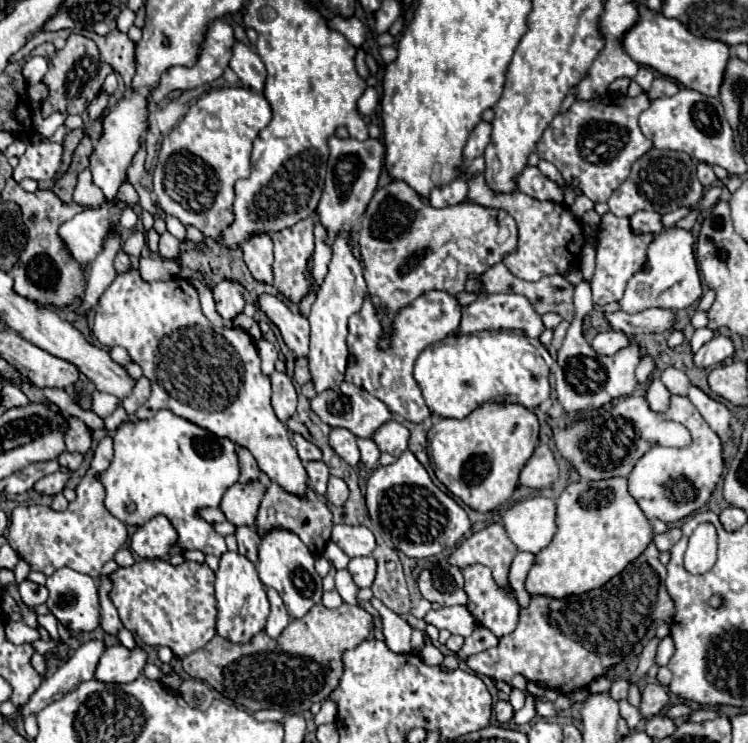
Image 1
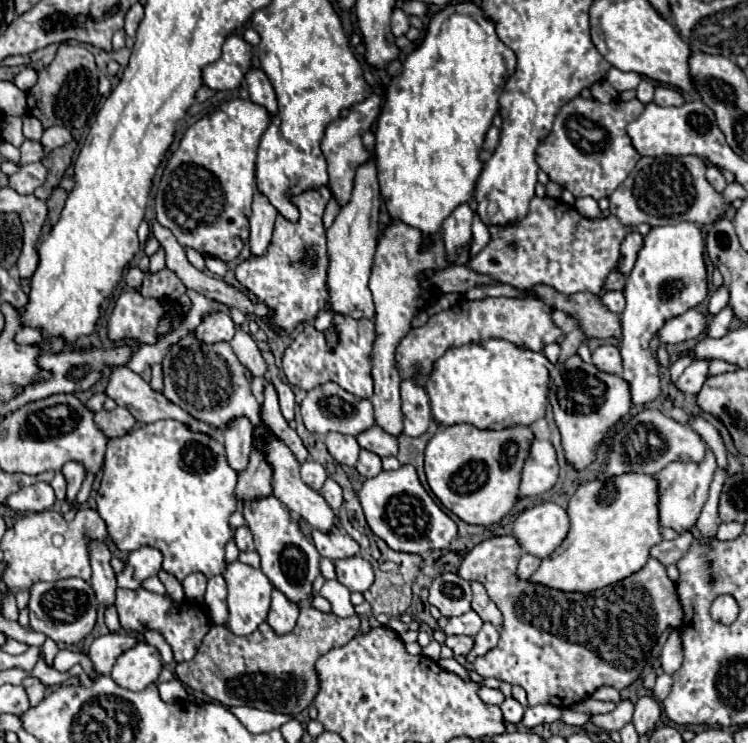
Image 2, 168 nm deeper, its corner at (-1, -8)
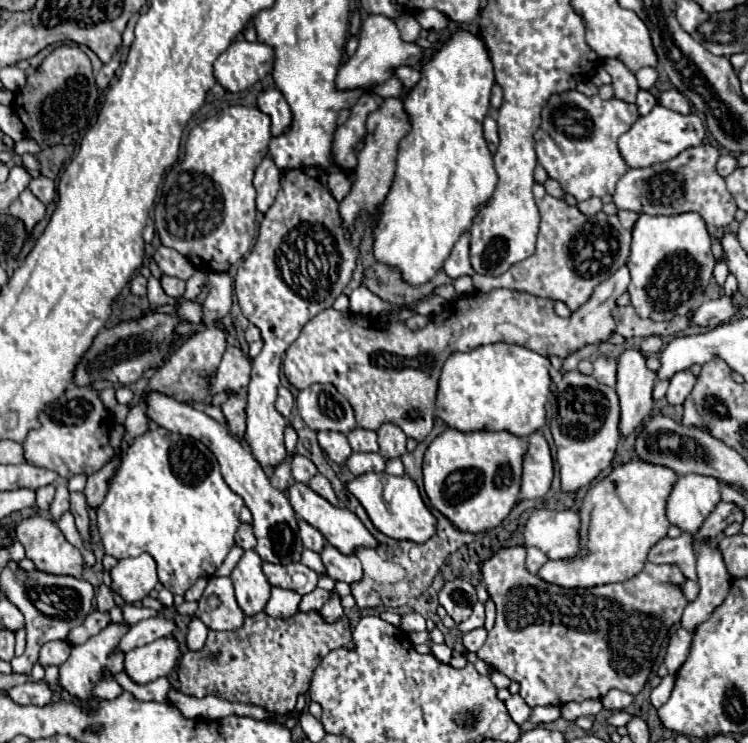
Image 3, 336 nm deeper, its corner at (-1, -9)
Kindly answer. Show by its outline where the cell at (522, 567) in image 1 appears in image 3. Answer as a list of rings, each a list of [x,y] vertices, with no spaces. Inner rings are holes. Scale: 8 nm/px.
[[[527,548],[527,558],[525,558],[525,566],[531,574],[537,574],[537,570],[547,562],[549,558],[539,550],[539,548]]]

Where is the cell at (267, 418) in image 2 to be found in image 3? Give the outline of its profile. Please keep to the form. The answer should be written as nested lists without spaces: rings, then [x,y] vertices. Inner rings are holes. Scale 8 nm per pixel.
[[[299,168],[285,172],[277,200],[259,226],[259,238],[249,256],[239,264],[235,276],[235,294],[241,312],[261,330],[265,342],[263,350],[253,360],[251,382],[247,386],[249,402],[245,442],[269,478],[287,458],[283,442],[287,420],[275,410],[283,354],[295,338],[299,338],[303,326],[311,318],[333,306],[355,270],[365,220],[359,216],[357,230],[353,232],[351,244],[347,244],[339,224],[337,206],[339,202],[327,190],[325,170]]]

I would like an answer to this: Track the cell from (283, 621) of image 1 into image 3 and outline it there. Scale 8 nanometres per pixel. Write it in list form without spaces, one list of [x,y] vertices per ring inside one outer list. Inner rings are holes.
[[[271,588],[271,600],[265,606],[265,614],[271,614],[271,618],[291,618],[299,610],[301,596],[293,590],[285,588]]]

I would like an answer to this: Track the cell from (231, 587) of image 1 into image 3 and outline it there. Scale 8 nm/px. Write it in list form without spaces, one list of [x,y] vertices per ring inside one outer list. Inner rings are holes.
[[[247,550],[229,576],[235,586],[235,600],[245,618],[263,612],[269,602],[271,586],[261,570],[261,564],[263,560],[259,558],[259,554]]]

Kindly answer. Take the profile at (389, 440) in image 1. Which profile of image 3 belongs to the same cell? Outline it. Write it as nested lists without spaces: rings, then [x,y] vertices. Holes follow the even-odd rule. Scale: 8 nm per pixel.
[[[355,428],[347,434],[347,438],[349,438],[353,452],[379,452],[379,442],[377,442],[375,430]]]

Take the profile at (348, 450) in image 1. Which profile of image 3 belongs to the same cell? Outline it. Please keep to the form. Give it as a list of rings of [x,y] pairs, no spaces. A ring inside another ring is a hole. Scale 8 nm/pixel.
[[[319,432],[317,434],[319,446],[323,448],[323,452],[337,464],[345,464],[347,458],[353,454],[347,436],[341,432]]]

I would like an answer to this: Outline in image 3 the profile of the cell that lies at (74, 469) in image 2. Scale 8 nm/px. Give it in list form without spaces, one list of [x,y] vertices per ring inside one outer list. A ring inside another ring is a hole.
[[[59,484],[59,486],[57,486],[55,500],[53,500],[51,508],[49,508],[51,518],[57,520],[65,510],[69,510],[69,490],[67,490],[67,484]]]

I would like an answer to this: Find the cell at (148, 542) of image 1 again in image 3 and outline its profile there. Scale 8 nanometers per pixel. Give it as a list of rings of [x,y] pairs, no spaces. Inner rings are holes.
[[[151,554],[119,560],[119,564],[111,570],[111,578],[113,578],[113,590],[121,594],[127,602],[143,600],[159,582],[157,566]]]

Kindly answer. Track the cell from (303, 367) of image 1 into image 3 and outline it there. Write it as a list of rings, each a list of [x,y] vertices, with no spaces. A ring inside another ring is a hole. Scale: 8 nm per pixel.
[[[621,266],[607,282],[601,282],[591,300],[585,302],[577,312],[573,312],[569,318],[559,318],[553,312],[553,302],[547,298],[537,298],[525,292],[517,290],[493,290],[487,294],[467,294],[459,296],[455,302],[451,302],[449,308],[445,308],[441,314],[431,316],[429,324],[421,330],[409,330],[403,322],[399,324],[385,324],[377,318],[367,318],[353,312],[337,312],[333,308],[327,308],[319,312],[311,322],[305,324],[299,338],[287,348],[285,360],[283,360],[283,372],[285,378],[297,388],[305,390],[311,384],[333,384],[353,406],[357,424],[361,428],[377,430],[383,422],[395,422],[401,426],[401,430],[421,442],[433,428],[435,418],[435,392],[437,392],[437,380],[443,368],[443,362],[457,350],[467,352],[475,350],[485,344],[495,342],[509,342],[525,346],[527,350],[533,350],[541,356],[559,356],[567,358],[575,350],[583,348],[585,344],[599,344],[607,340],[611,332],[615,332],[615,322],[611,318],[611,310],[615,306],[615,300],[627,290],[629,286],[629,268]]]

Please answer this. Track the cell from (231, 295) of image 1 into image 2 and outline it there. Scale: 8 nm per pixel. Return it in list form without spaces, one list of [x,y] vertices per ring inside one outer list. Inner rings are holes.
[[[211,313],[195,329],[195,337],[203,343],[231,341],[233,335],[235,335],[235,323],[231,321],[231,317],[227,313]]]

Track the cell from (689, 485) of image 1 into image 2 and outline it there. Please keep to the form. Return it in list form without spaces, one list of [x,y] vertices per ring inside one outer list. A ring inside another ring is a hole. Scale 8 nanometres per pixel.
[[[707,449],[707,457],[701,463],[671,463],[661,469],[655,479],[659,483],[659,519],[663,527],[671,527],[677,533],[685,533],[693,529],[705,501],[709,495],[709,479],[715,475],[715,457],[713,451]]]

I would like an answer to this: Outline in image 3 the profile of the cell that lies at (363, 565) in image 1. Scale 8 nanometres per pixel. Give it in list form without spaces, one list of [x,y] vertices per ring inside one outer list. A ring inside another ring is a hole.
[[[327,544],[325,550],[321,552],[321,558],[327,568],[327,576],[331,576],[333,580],[355,584],[359,582],[359,578],[363,578],[361,562],[355,554],[343,554],[335,546]]]

